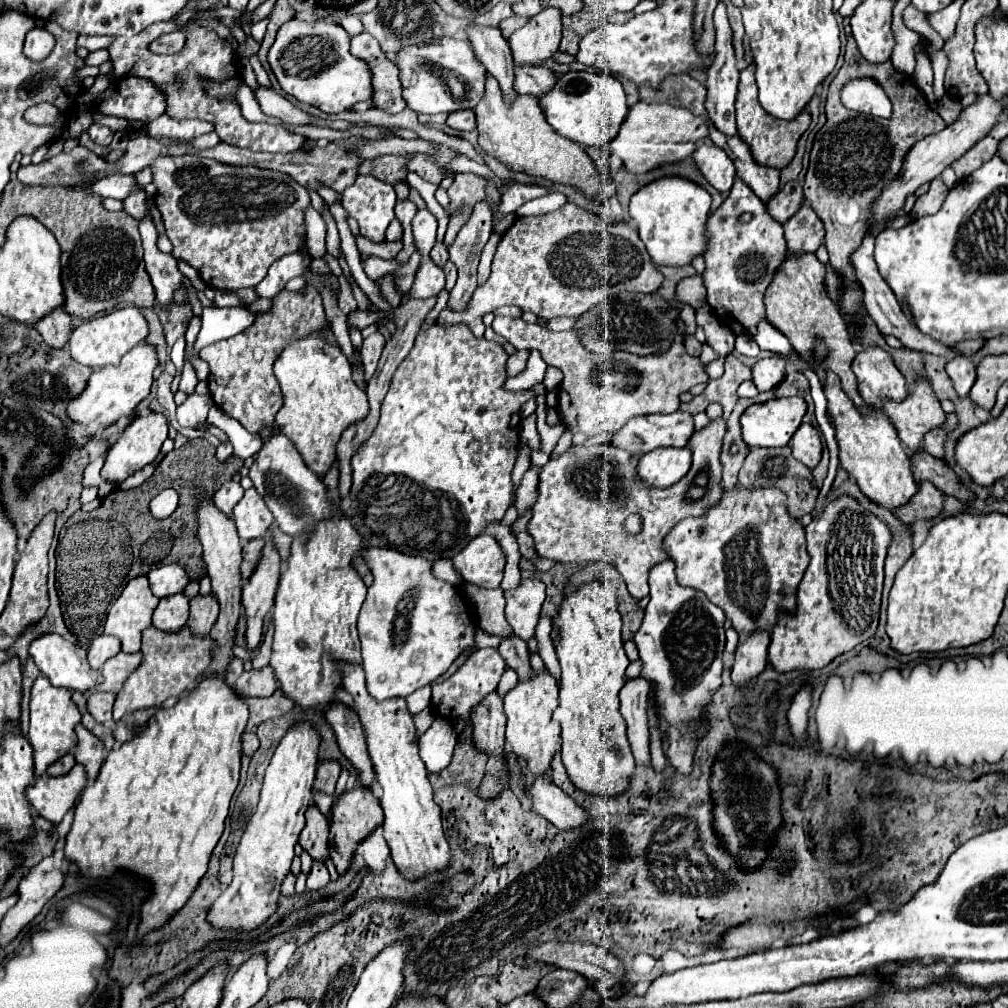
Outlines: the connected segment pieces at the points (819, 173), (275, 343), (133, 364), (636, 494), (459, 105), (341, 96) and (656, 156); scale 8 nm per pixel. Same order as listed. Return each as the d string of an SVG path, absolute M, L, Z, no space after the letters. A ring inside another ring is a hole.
M851 34L847 36L843 66L839 68L839 72L835 74L829 86L825 112L827 112L827 122L815 134L809 170L805 174L803 194L805 194L805 200L809 200L811 208L819 214L819 218L825 224L825 246L829 252L829 262L835 268L839 268L843 276L847 276L847 280L855 280L855 274L851 272L849 256L859 246L859 240L867 232L873 202L879 198L883 188L895 180L909 148L923 136L943 130L945 122L929 106L925 94L917 88L913 76L895 70L895 66L889 60L881 64L871 64L863 60L863 56L859 54L855 46L855 38ZM855 76L871 76L879 80L887 96L893 100L891 118L865 116L865 114L843 108L843 104L839 102L839 88ZM847 198L853 198L861 206L861 220L849 228L841 228L841 224L835 220L835 210Z
M305 286L301 292L281 290L271 298L271 308L267 312L253 312L253 316L255 322L247 330L233 338L211 344L207 350L199 352L199 358L211 368L209 390L213 402L225 414L239 420L247 432L261 436L265 426L275 426L275 412L281 404L279 384L275 384L275 376L271 372L279 344L283 344L287 336L303 336L303 332L319 328L319 324L325 320L325 312L319 290L315 286Z
M141 342L121 358L119 366L103 366L101 370L95 370L87 382L87 388L83 390L83 396L71 400L67 408L67 414L73 422L69 424L71 442L75 442L75 446L83 446L85 440L93 436L101 426L109 426L121 416L129 416L135 406L149 396L157 364L157 348L149 342Z
M721 416L693 432L689 438L689 450L693 454L691 470L683 480L671 488L657 490L657 494L651 494L651 488L635 476L631 454L617 450L611 444L569 448L559 458L549 460L539 474L537 502L529 522L537 554L559 562L605 560L619 570L629 592L637 600L645 598L649 594L649 570L669 558L667 552L661 550L669 530L685 518L703 516L707 508L717 504L723 496L719 482L723 472L721 448L725 430L727 424ZM635 512L643 518L643 532L639 536L627 536L623 532L623 520Z
M443 36L429 40L427 44L411 44L397 52L395 64L399 68L399 80L403 86L403 98L407 108L419 114L437 114L437 112L455 112L463 108L475 108L483 96L485 68L475 60L467 40L455 40Z
M291 18L277 32L277 38L275 38L275 42L269 50L269 66L271 66L277 82L281 84L283 92L295 96L299 102L307 102L311 106L317 106L319 110L323 110L327 114L337 114L337 112L343 112L343 110L351 110L351 106L355 102L369 100L371 92L373 92L371 72L369 72L367 64L363 64L363 60L351 56L349 34L335 22L323 22L323 20L303 22L299 18Z
M637 102L629 108L619 134L615 140L607 142L605 150L611 154L619 156L631 174L645 174L647 170L653 170L661 164L669 162L679 162L687 158L693 150L695 144L709 134L707 120L703 116L695 116L687 108L679 106L667 106L667 104L645 104Z

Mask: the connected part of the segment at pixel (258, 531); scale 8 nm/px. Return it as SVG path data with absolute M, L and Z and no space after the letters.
M255 488L245 490L245 496L239 500L239 504L235 504L233 520L241 540L261 538L263 532L273 524L273 516Z

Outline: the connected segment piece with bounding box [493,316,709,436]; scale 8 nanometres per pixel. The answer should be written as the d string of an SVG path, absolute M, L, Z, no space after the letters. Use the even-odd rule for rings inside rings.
M499 316L493 320L493 330L511 342L517 350L537 348L543 360L563 370L563 382L559 384L557 408L563 416L563 424L573 434L597 436L603 432L619 430L629 418L645 414L671 414L679 410L679 396L689 392L695 384L707 382L707 374L699 358L687 354L681 336L677 334L665 352L637 356L625 350L615 354L595 354L581 344L579 330L553 332L539 324L529 324L521 318Z

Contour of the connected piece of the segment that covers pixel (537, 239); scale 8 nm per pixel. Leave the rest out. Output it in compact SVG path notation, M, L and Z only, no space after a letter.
M565 204L559 210L543 214L543 216L517 218L515 224L505 232L501 244L497 246L489 280L483 286L477 286L465 310L453 310L445 306L439 312L437 320L443 324L463 322L473 330L477 338L481 338L485 332L483 316L507 304L515 304L523 312L533 312L547 320L555 316L579 316L587 312L587 308L593 308L599 302L603 302L611 292L619 294L621 290L627 290L627 292L651 294L659 290L663 278L665 276L653 264L637 230L629 228L627 222L607 224L595 212L583 210L575 204Z

